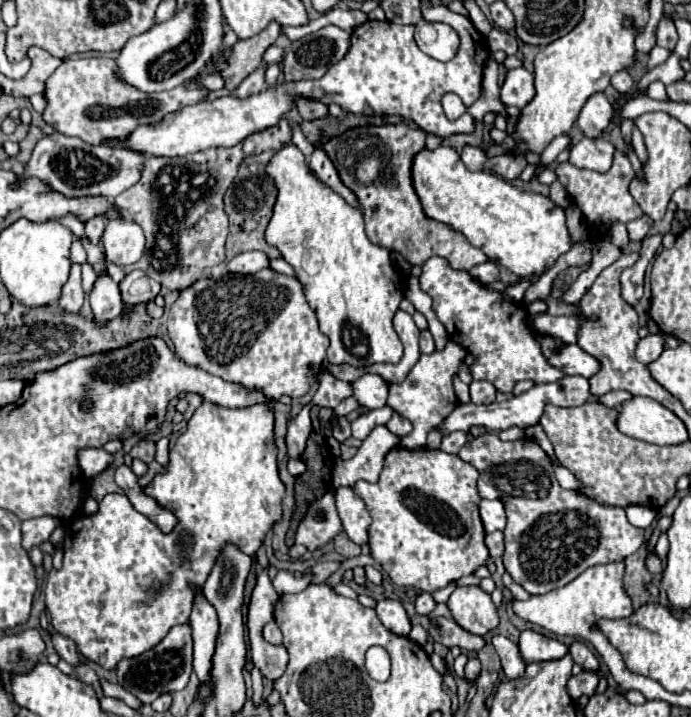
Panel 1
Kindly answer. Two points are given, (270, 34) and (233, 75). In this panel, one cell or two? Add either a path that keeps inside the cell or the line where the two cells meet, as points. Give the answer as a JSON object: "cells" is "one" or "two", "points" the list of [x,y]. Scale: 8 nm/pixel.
{"cells":"one","points":[[246,51]]}

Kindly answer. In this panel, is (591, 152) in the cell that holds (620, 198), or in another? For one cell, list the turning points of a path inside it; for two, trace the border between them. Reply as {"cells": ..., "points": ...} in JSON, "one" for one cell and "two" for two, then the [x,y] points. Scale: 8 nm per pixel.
{"cells":"two","points":[[569,160],[577,168],[607,173],[611,166],[613,166],[615,150]]}

